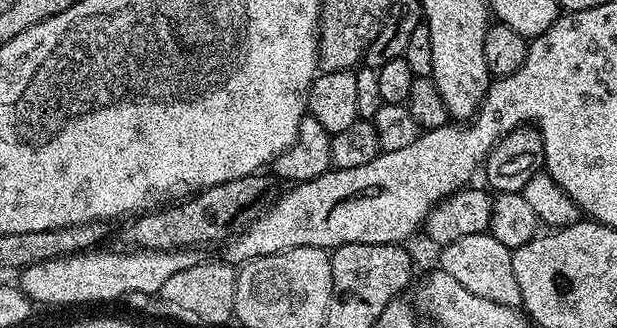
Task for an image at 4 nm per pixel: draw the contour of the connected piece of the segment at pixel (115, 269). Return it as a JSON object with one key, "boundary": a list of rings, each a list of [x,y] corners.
{"boundary":[[[134,248],[130,252],[100,252],[89,250],[75,252],[73,256],[61,256],[45,260],[21,269],[21,292],[35,305],[40,304],[90,304],[93,300],[114,300],[125,292],[161,293],[164,282],[180,270],[199,263],[197,251],[176,248],[172,252],[155,248]]]}

